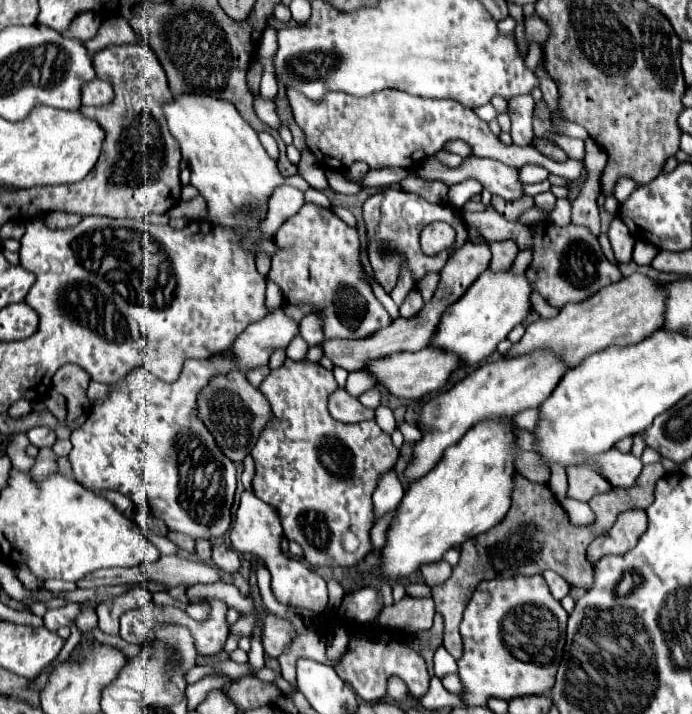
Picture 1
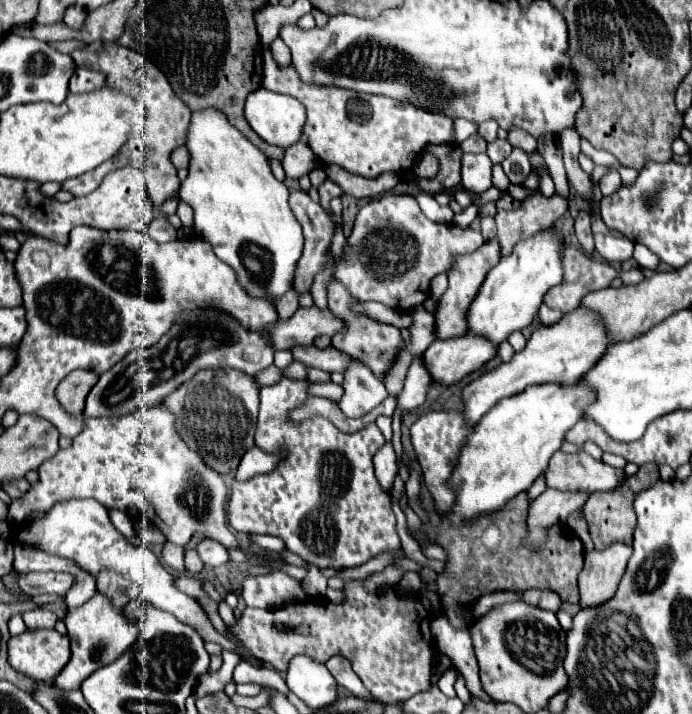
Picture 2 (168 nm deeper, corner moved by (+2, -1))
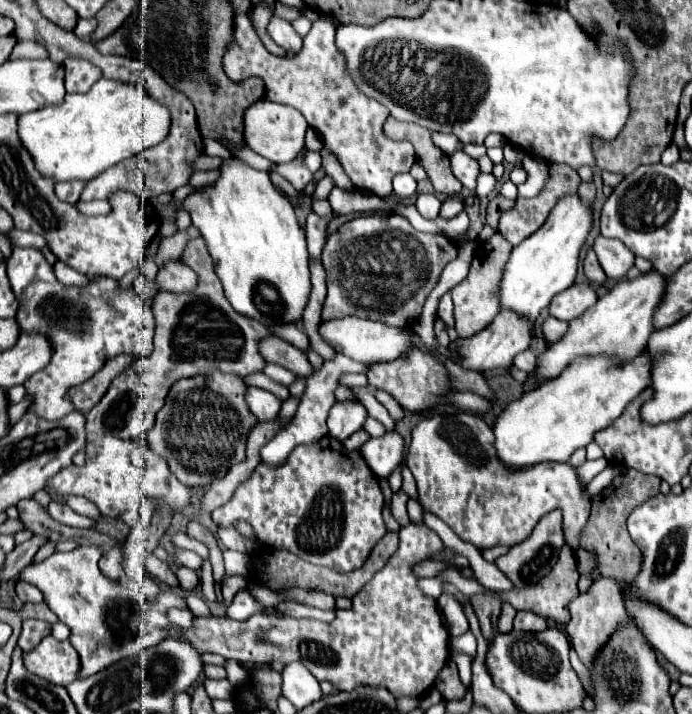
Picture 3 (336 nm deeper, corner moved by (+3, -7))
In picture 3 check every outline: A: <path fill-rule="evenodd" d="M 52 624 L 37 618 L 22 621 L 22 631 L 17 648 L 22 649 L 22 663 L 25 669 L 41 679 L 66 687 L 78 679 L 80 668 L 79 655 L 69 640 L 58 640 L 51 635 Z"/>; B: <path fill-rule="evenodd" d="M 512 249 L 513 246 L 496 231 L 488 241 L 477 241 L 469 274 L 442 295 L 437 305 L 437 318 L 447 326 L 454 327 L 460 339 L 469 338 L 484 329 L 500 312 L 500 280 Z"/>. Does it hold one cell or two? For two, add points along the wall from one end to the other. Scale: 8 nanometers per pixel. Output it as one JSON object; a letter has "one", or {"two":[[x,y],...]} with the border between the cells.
{"A":{"two":[[50,635],[45,636],[31,650],[22,652]]},"B":{"two":[[450,291],[453,309],[454,326]]}}

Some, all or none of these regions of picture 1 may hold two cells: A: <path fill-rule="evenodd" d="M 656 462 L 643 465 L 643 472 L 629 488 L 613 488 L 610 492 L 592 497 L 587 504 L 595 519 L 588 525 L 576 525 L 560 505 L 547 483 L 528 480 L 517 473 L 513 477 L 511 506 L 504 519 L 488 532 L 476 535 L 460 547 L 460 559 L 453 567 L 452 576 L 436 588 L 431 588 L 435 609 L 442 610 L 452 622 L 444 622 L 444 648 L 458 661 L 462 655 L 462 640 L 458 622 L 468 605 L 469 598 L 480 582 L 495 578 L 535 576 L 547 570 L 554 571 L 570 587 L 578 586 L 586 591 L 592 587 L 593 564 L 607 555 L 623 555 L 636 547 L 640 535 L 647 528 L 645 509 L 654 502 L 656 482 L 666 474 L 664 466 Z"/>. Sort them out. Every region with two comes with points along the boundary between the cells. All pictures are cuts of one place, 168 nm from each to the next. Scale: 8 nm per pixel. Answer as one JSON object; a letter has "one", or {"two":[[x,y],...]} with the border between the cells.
{"A":{"two":[[644,509],[633,508],[622,511],[610,527],[587,546],[586,556],[592,564]]}}

